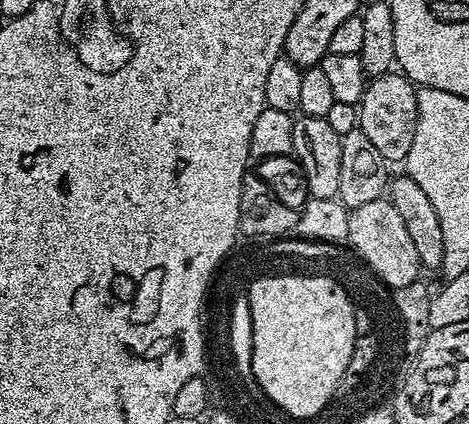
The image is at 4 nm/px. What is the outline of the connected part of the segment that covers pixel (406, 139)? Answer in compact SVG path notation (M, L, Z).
M397 71L375 75L362 94L359 107L358 128L364 132L368 140L379 150L388 164L405 163L408 151L412 148L415 136L415 118L418 115L416 100L417 89L413 82Z

